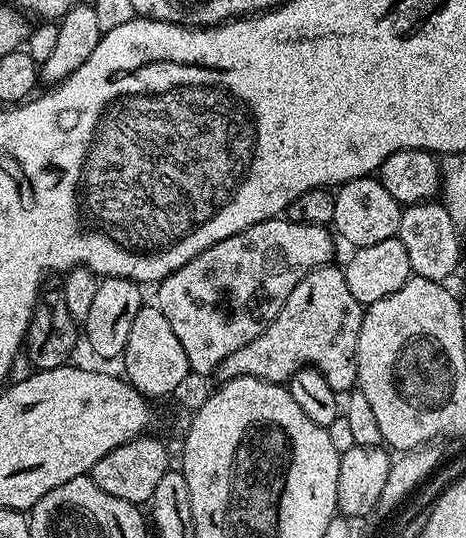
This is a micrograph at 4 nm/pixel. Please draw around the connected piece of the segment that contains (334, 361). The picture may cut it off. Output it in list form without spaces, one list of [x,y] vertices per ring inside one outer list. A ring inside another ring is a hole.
[[[331,263],[321,265],[319,269],[312,270],[308,275],[304,275],[304,279],[296,287],[296,291],[292,291],[292,295],[288,295],[288,299],[284,303],[284,307],[280,311],[280,315],[272,322],[266,330],[256,339],[252,339],[252,343],[248,343],[244,347],[240,347],[240,351],[232,351],[232,355],[222,358],[218,365],[216,373],[222,381],[231,381],[233,377],[258,377],[262,381],[272,381],[275,383],[286,383],[293,373],[300,371],[304,367],[318,369],[320,375],[324,375],[324,379],[328,379],[328,387],[335,389],[340,395],[346,395],[351,392],[358,384],[358,344],[360,343],[360,327],[362,326],[362,314],[364,312],[363,305],[356,299],[352,299],[352,291],[348,291],[348,283],[346,282],[346,274],[341,268],[337,269],[337,264]]]

